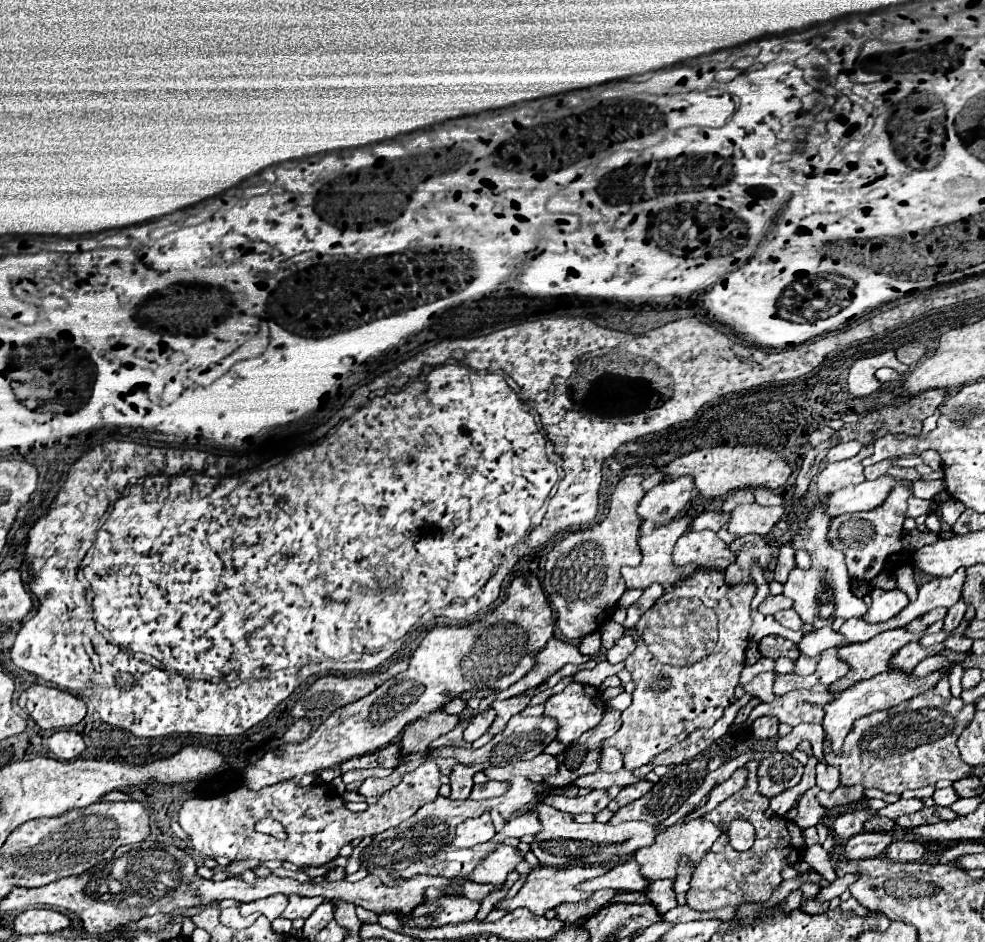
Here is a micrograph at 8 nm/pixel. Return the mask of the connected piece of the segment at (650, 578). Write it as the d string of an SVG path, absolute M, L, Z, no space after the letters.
M683 515L683 517L677 517L675 521L671 523L665 523L665 525L659 525L655 527L653 533L649 535L643 535L639 539L639 547L641 547L641 553L643 553L643 561L639 567L621 567L621 577L625 579L627 587L633 589L633 587L639 587L639 589L645 589L653 583L659 583L659 585L673 585L677 583L679 579L685 579L685 577L691 577L691 573L695 573L695 563L689 563L685 567L677 567L673 561L671 561L671 551L673 551L673 545L677 543L677 539L687 531L687 527L691 525L693 517L691 515Z

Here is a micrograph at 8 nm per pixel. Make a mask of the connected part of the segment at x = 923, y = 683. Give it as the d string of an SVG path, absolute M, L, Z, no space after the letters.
M891 669L887 673L875 675L871 681L861 681L859 685L853 685L849 689L845 689L843 693L839 693L837 699L831 701L831 705L827 705L825 719L823 719L823 729L825 729L825 733L831 741L833 751L839 751L839 747L843 745L843 739L851 731L851 725L853 725L855 719L865 717L873 711L883 711L883 709L895 707L903 701L909 701L911 697L917 697L917 695L933 689L943 675L949 675L949 669L941 669L941 671L929 673L925 677L913 677L911 673L905 673L903 669Z

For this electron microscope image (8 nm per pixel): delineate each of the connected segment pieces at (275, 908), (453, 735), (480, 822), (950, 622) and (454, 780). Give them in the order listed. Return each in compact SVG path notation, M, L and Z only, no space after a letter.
M271 895L267 899L259 899L259 901L253 901L251 905L239 905L239 911L241 915L251 915L251 913L261 913L265 915L269 921L277 919L285 907L287 907L287 897L285 895Z
M469 719L461 721L461 723L459 723L453 731L449 731L447 735L441 735L441 737L437 737L435 741L431 741L429 747L431 747L431 749L439 749L439 747L471 747L471 743L467 743L467 741L463 739L463 731L465 731L467 723L469 723Z
M485 811L481 817L467 819L465 823L461 823L457 827L457 833L455 833L455 839L451 845L453 847L473 847L473 845L493 839L493 835L495 835L495 829L493 829L491 817Z
M959 599L951 609L949 609L949 613L947 613L947 617L945 617L945 625L943 625L943 629L945 631L953 631L961 621L963 621L963 615L965 615L965 609L967 609L967 605L963 605L963 601Z
M457 763L453 767L453 773L449 775L451 777L451 795L449 799L467 799L471 789L473 789L473 775L477 771L483 771L487 765L479 763L479 765L461 765Z

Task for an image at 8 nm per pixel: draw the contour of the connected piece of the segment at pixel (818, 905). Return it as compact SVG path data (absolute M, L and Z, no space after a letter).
M805 893L805 897L803 897L803 905L801 905L801 909L805 911L805 913L823 913L823 911L827 911L827 907L829 907L829 901L819 901L819 899L815 899L815 895L813 893Z

